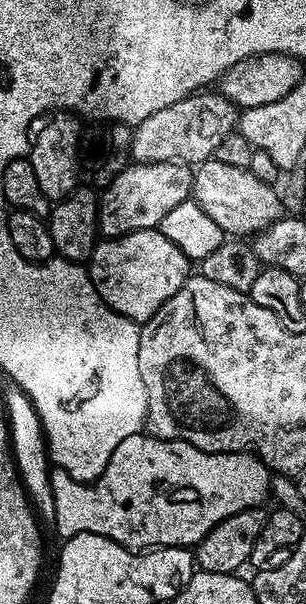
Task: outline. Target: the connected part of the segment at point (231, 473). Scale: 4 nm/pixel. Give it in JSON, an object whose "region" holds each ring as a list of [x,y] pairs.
{"region":[[[141,433],[130,437],[127,443],[118,445],[106,465],[106,469],[101,473],[100,478],[91,483],[79,483],[77,479],[71,479],[65,471],[56,469],[51,472],[51,483],[54,497],[54,513],[56,521],[54,530],[60,534],[61,540],[72,539],[82,533],[94,533],[106,537],[110,541],[120,543],[129,549],[155,549],[157,547],[186,547],[195,548],[196,544],[214,529],[216,523],[221,523],[226,517],[230,517],[239,511],[245,511],[251,507],[260,507],[263,499],[270,495],[270,468],[259,455],[248,451],[203,451],[194,445],[187,443],[185,439],[155,439],[152,435]]]}

